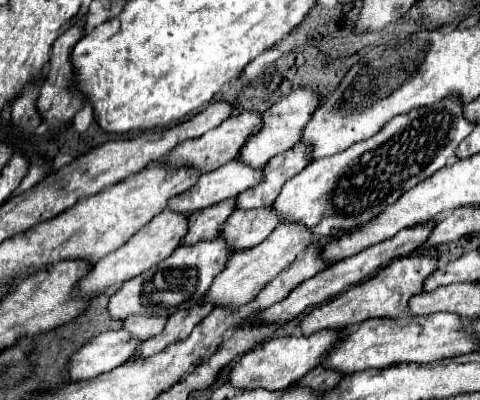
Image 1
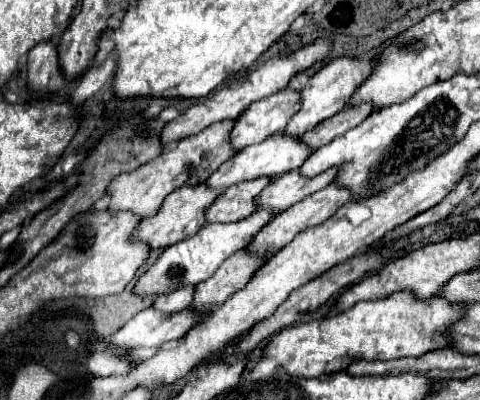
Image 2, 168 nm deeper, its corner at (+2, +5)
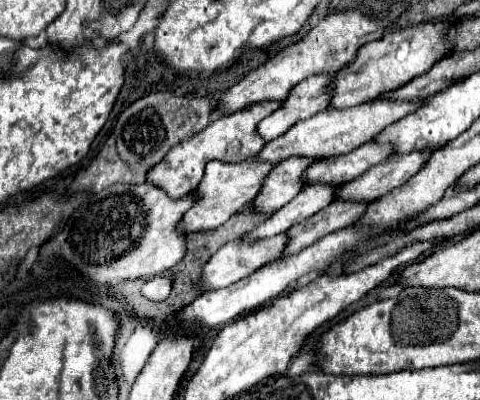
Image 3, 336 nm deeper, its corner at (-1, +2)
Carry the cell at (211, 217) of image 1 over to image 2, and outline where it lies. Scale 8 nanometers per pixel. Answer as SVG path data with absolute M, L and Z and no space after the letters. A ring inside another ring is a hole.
M260 176L260 178L226 188L224 194L218 196L212 208L208 210L206 220L208 222L238 222L242 218L248 218L258 208L256 196L264 190L264 186L270 180L272 180L270 176Z

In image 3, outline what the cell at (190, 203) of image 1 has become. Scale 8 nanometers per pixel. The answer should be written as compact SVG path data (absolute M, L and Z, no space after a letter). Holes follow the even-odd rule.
M421 97L417 101L397 101L397 103L369 101L369 103L355 105L351 109L325 109L325 111L305 119L305 121L299 121L285 135L281 135L273 141L267 141L263 145L263 149L259 151L257 159L271 163L271 165L277 165L277 163L285 161L285 157L329 159L329 157L337 157L337 155L345 155L345 153L357 149L359 145L367 143L375 133L385 129L391 121L397 121L399 117L405 117L407 113L415 111L427 99L429 97Z

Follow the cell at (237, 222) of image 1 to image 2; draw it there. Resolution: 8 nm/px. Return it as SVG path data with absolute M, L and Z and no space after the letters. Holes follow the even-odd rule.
M330 168L314 178L306 178L300 172L286 172L284 176L274 178L266 190L262 190L262 198L258 198L258 208L272 208L276 214L294 206L308 194L314 194L328 184L334 182L338 168Z

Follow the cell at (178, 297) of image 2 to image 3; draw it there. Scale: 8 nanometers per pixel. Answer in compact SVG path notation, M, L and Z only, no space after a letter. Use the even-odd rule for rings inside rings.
M275 235L267 239L259 239L253 245L243 245L237 241L229 241L223 245L203 267L199 287L203 291L215 291L237 283L239 279L251 275L261 265L277 257L285 247L287 237Z

